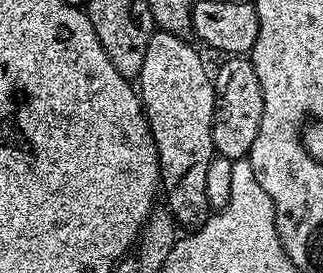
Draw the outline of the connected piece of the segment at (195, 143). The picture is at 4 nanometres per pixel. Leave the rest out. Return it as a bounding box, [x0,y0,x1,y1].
[137,32,216,230]

